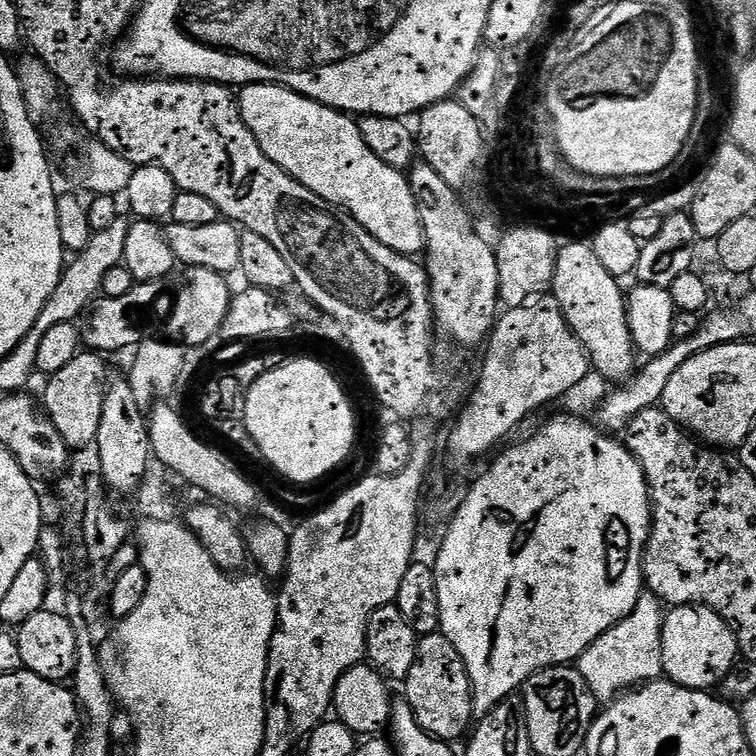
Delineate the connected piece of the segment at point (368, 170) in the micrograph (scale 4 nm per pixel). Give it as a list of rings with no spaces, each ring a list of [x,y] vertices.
[[[280,84],[247,85],[239,93],[238,103],[242,118],[254,134],[258,146],[262,146],[265,154],[282,166],[286,174],[302,182],[302,186],[318,194],[318,198],[349,212],[368,233],[378,238],[378,242],[390,246],[390,250],[411,257],[415,257],[416,252],[424,252],[424,228],[420,224],[419,210],[408,184],[408,176],[399,168],[386,166],[382,158],[374,155],[374,150],[370,150],[362,138],[359,123],[351,115],[337,112]]]

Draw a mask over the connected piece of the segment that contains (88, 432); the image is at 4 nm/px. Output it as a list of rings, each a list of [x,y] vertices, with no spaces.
[[[84,350],[74,358],[74,362],[70,362],[70,366],[58,370],[58,374],[47,377],[45,384],[48,385],[44,388],[42,408],[51,420],[54,430],[58,430],[58,434],[69,449],[91,449],[96,443],[98,422],[102,422],[102,404],[110,383],[110,375],[108,376],[104,360],[103,355]]]

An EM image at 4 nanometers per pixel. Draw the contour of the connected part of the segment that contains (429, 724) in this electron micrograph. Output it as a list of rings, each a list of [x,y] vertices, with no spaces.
[[[442,634],[419,637],[416,641],[414,666],[410,674],[402,681],[403,699],[414,710],[414,718],[437,740],[456,742],[456,739],[467,737],[473,727],[474,709],[472,707],[472,687],[462,662],[462,654]]]

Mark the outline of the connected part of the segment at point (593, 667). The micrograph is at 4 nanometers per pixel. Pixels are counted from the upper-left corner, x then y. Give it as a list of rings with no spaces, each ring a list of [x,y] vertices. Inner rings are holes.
[[[647,590],[641,592],[634,610],[622,622],[618,622],[606,634],[602,634],[580,656],[578,667],[582,678],[586,678],[586,686],[594,693],[597,701],[611,702],[617,696],[639,686],[648,684],[651,680],[659,680],[664,676],[664,663],[662,662],[662,626],[666,608],[662,601]]]

